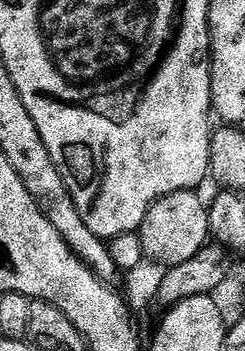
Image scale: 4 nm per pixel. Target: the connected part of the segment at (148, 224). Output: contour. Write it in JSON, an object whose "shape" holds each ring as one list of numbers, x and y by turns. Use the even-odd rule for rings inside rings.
{"shape":[[193,189,176,191,156,199,149,206,139,234,145,254,150,260,165,263,166,268,183,265,183,261,191,261,191,257,195,257,195,253,199,253,199,249,210,242,209,209,206,200,201,200,197,194]]}

